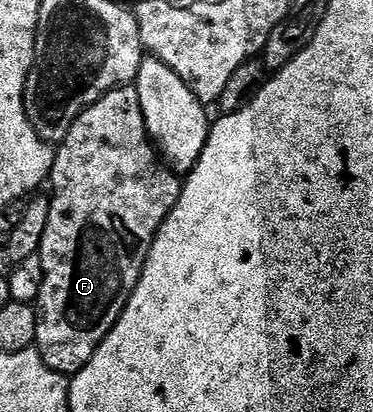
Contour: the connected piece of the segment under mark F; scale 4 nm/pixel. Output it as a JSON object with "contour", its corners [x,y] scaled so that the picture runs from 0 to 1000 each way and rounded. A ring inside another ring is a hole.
{"contour":[[[359,206],[282,223],[260,252],[228,262],[185,311],[185,330],[155,347],[131,425],[131,544],[105,595],[105,629],[121,650],[121,689],[99,735],[99,816],[91,847],[131,893],[172,913],[209,908],[282,816],[314,786],[346,718],[373,687],[383,643],[440,534],[464,515],[485,459],[483,425],[466,422],[426,381],[394,325],[378,272],[378,233]]]}

